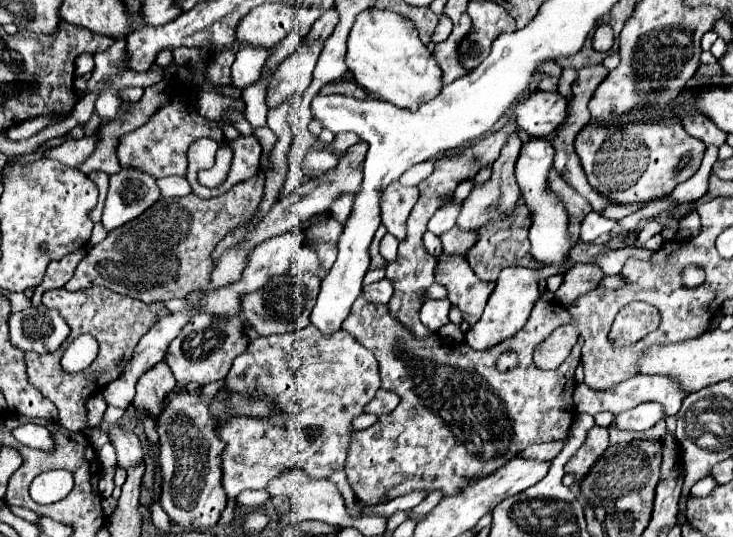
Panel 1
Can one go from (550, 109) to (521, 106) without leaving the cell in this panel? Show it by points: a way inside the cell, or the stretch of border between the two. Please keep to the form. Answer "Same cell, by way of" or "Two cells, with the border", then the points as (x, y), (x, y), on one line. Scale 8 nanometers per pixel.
Same cell, by way of (536, 116)

